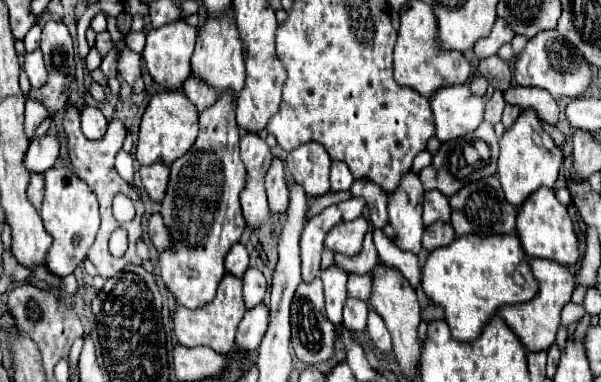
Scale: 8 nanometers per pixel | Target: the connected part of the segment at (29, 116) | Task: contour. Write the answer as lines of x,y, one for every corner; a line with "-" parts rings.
37,100
25,102
25,132
27,132
27,136
31,136
35,132
35,128
45,118
49,118
49,110
45,110
43,102
37,102

